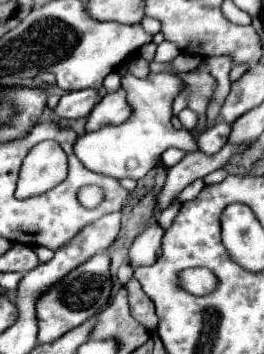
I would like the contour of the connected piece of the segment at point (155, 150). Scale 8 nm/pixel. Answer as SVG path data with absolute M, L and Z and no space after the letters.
M180 53L170 65L172 71L150 73L144 79L138 79L128 73L124 67L120 71L122 75L122 87L126 91L126 101L132 109L132 115L126 123L116 127L104 127L94 133L84 133L78 137L74 145L74 155L82 161L82 165L94 173L110 175L116 179L130 177L140 179L150 169L154 169L162 157L162 153L170 147L178 147L184 151L196 151L196 139L190 135L190 131L176 131L172 127L172 101L174 97L184 89L184 81L180 73L192 71L200 67L200 57L194 57L190 53Z

